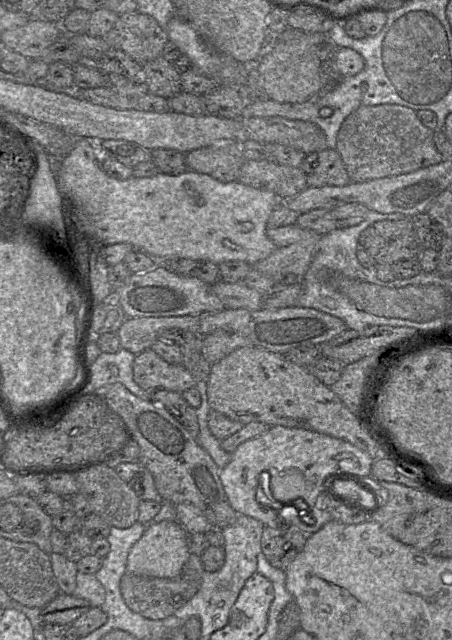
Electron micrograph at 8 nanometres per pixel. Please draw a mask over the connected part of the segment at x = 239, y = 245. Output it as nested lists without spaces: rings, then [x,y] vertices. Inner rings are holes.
[[[80,138],[70,152],[56,162],[56,181],[60,193],[72,205],[77,229],[98,246],[125,243],[156,260],[188,258],[217,265],[228,261],[254,265],[276,249],[267,236],[267,222],[281,201],[270,190],[257,189],[238,180],[224,183],[193,170],[178,175],[158,172],[151,177],[118,180],[108,176],[101,168],[101,156],[96,143]]]

